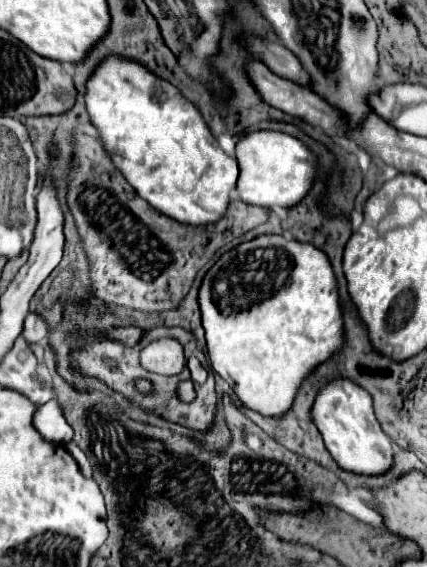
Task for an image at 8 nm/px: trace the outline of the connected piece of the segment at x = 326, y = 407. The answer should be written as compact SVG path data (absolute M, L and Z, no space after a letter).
M335 378L323 388L319 388L311 408L311 416L325 440L327 450L343 470L355 474L381 474L391 466L397 446L375 420L371 394L365 392L365 388L361 388L353 380Z

